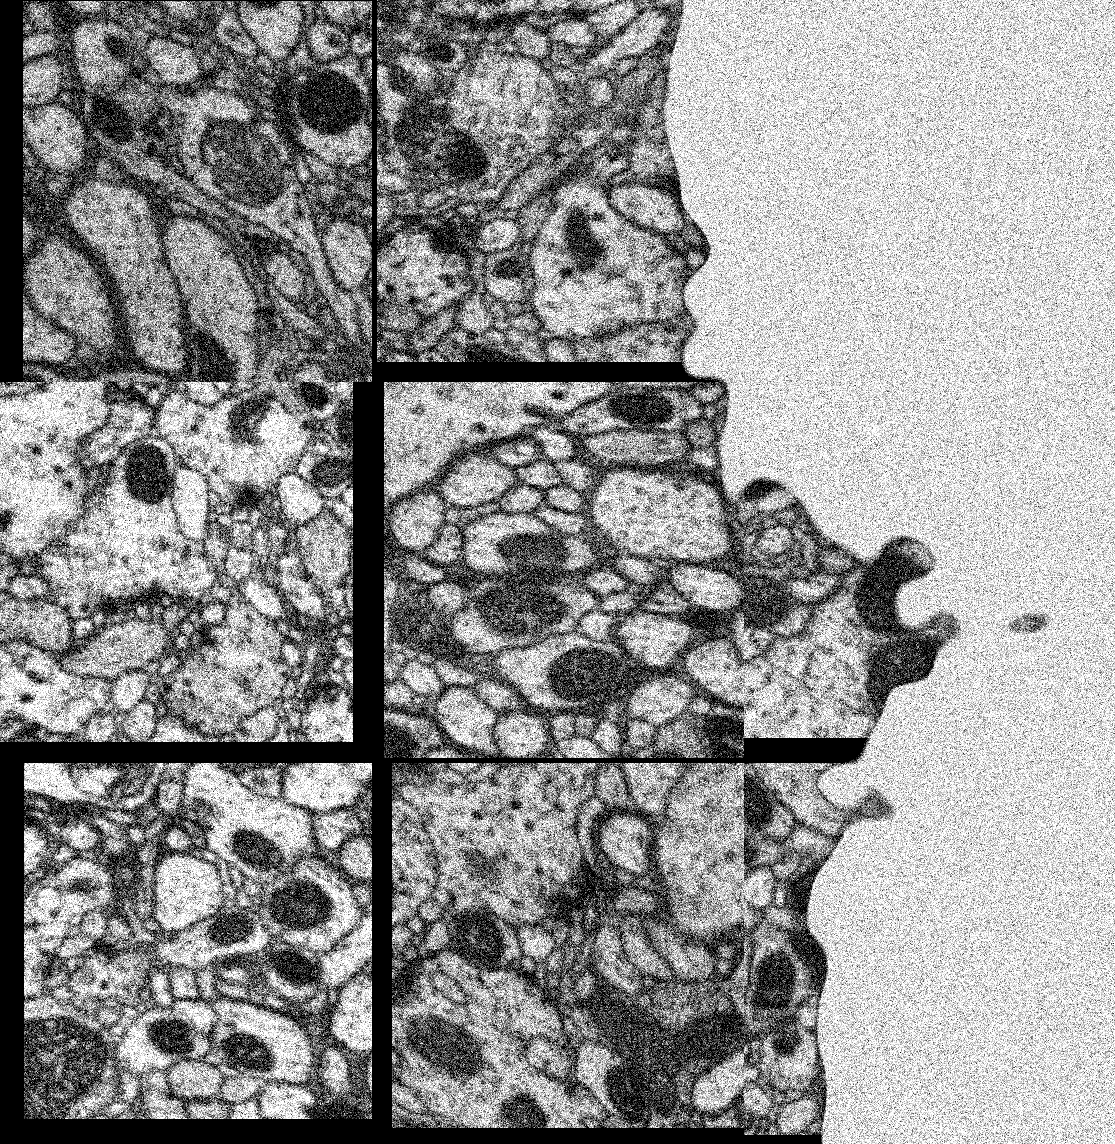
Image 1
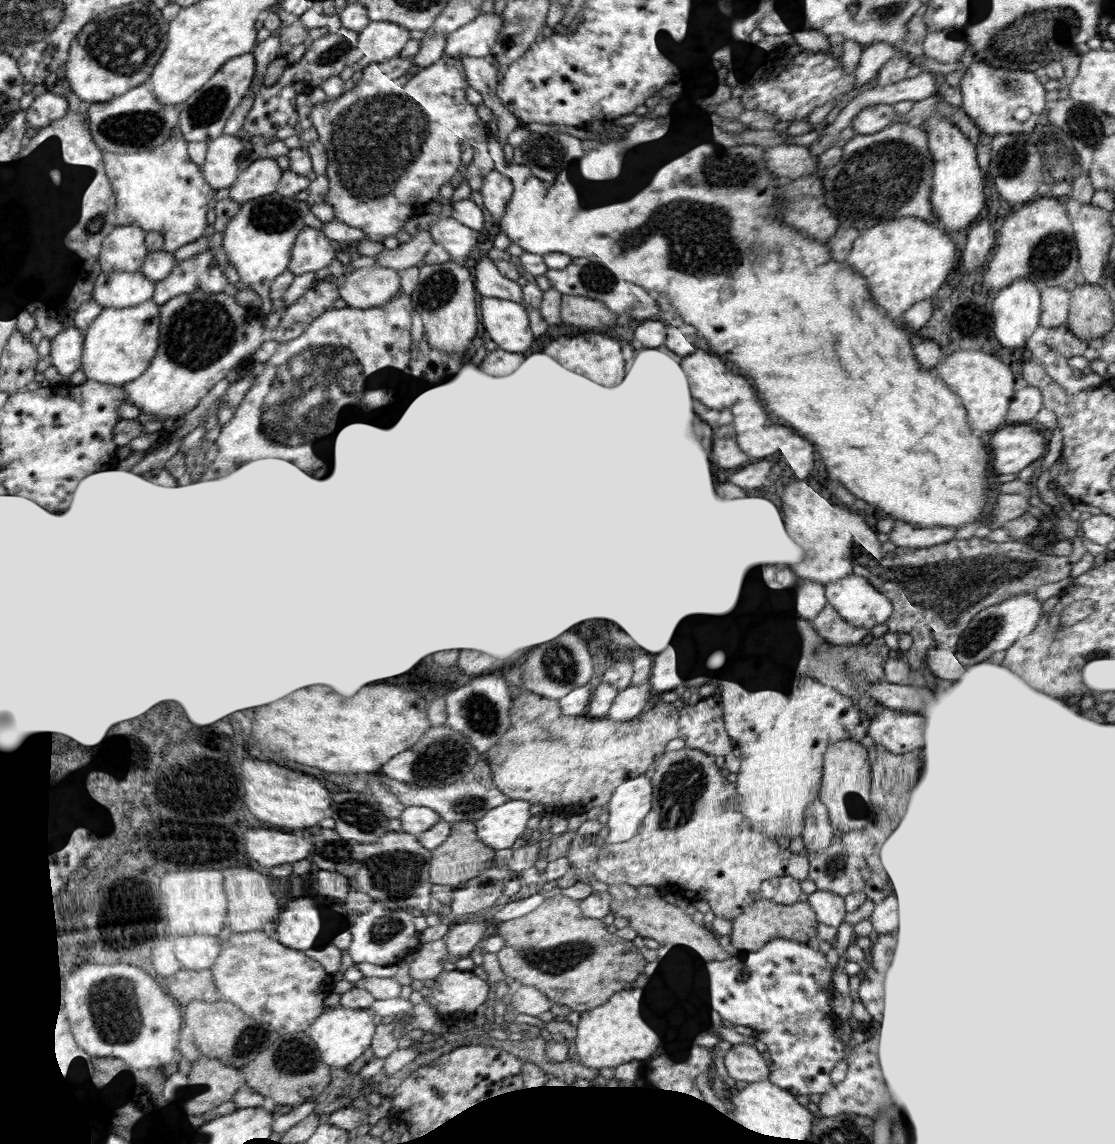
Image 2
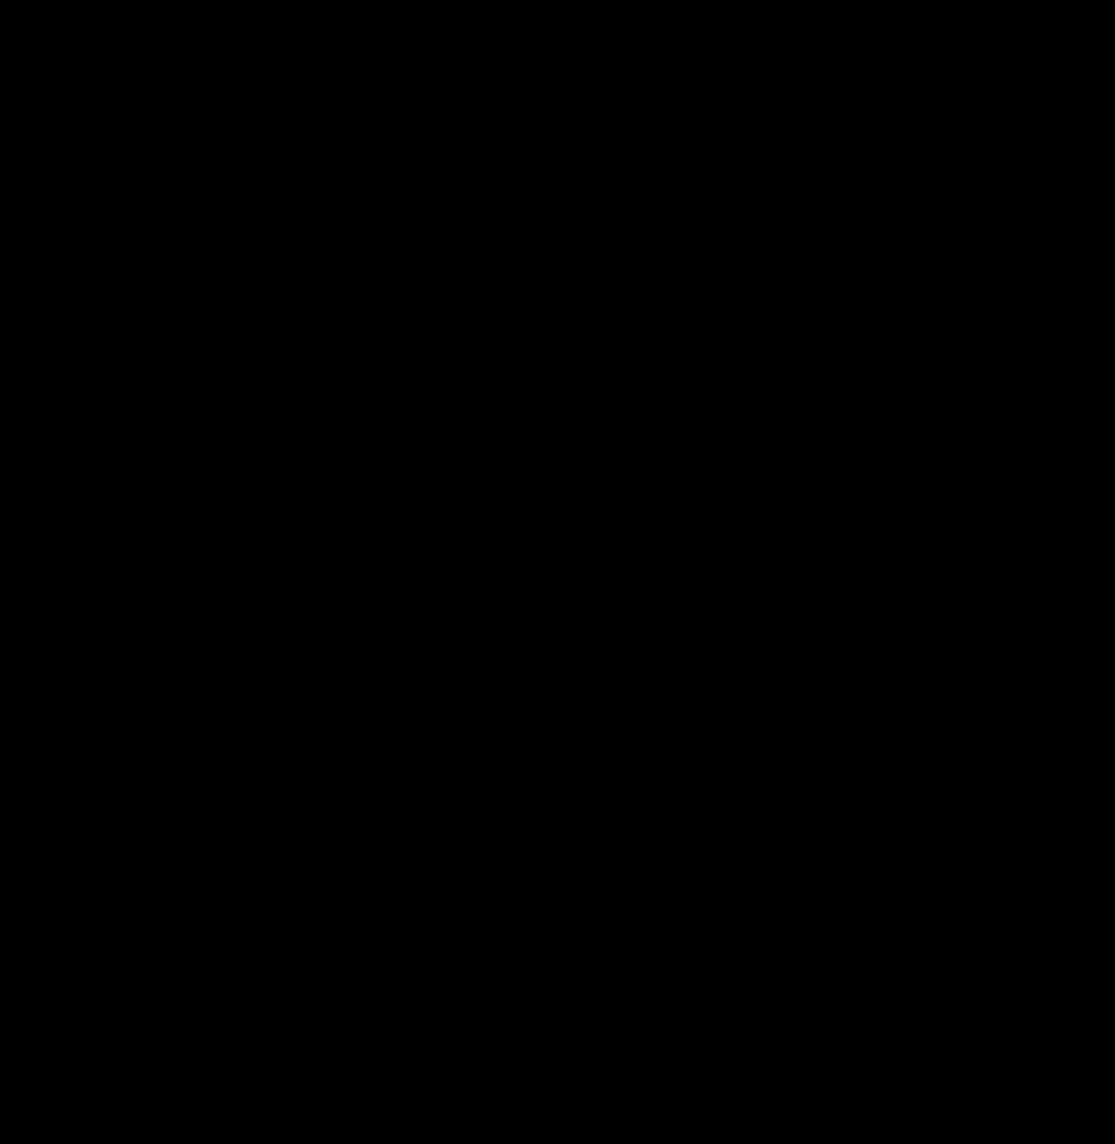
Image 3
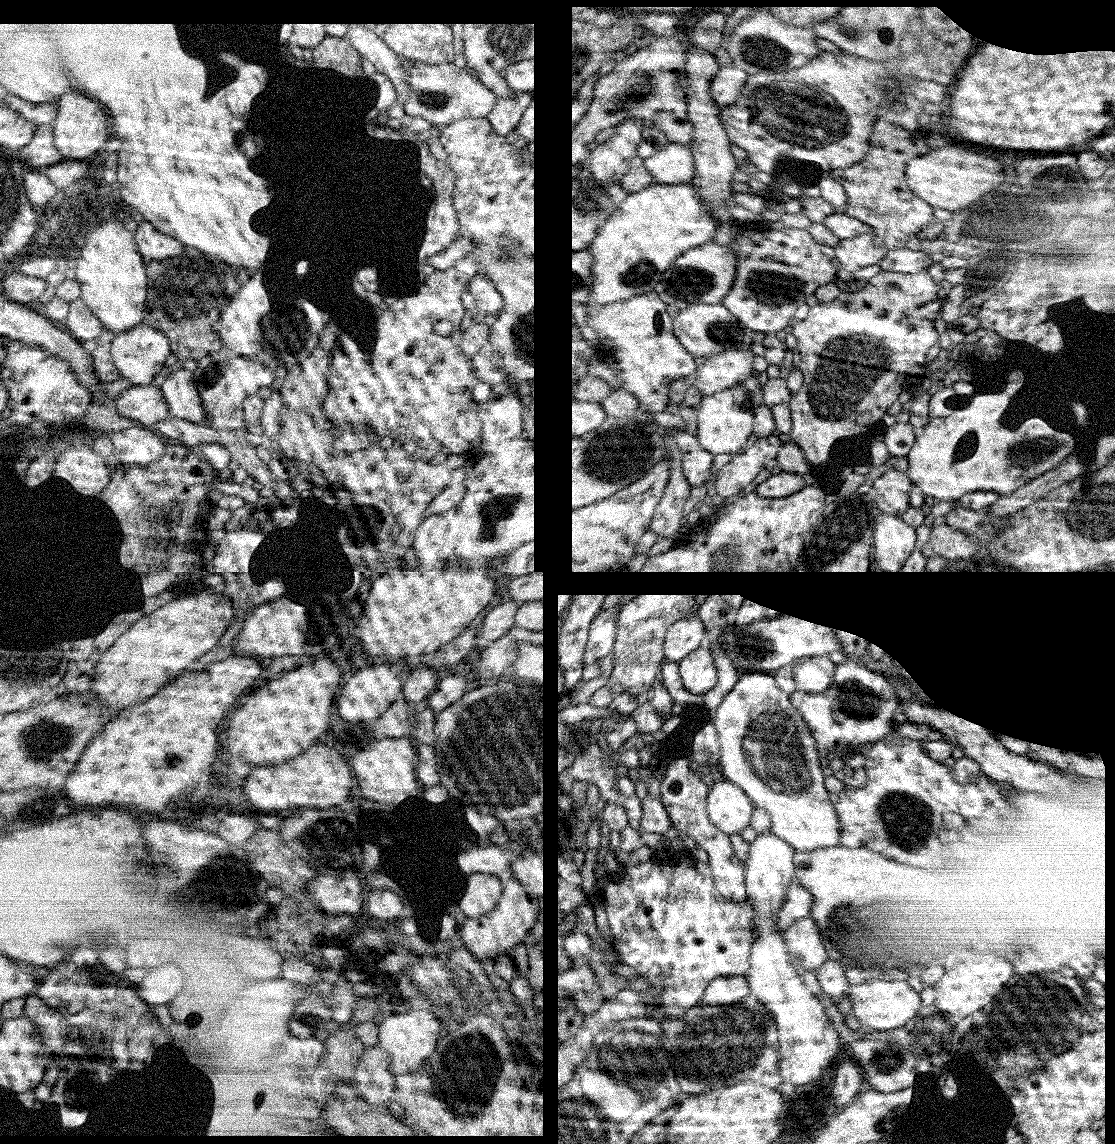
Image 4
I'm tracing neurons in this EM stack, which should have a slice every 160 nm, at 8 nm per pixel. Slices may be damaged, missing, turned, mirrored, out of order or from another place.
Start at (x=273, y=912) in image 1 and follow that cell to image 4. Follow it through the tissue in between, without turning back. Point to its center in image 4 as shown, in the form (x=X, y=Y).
(x=887, y=1005)

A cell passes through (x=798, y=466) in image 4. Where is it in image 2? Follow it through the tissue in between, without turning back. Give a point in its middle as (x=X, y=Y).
(x=409, y=254)

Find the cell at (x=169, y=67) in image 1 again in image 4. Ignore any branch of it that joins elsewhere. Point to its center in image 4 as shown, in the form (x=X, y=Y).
(x=785, y=485)

